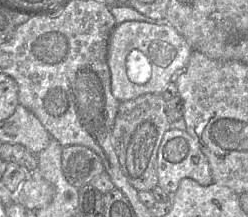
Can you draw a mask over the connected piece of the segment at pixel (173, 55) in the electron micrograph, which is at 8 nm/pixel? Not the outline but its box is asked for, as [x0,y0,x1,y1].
[107,21,193,102]

